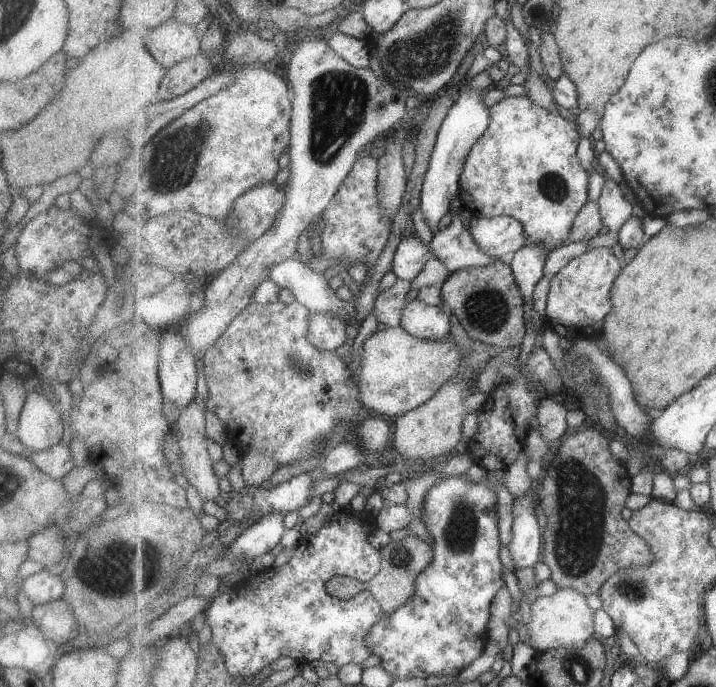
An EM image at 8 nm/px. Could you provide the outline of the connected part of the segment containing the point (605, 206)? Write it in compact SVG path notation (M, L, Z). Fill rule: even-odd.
M608 178L604 184L601 198L598 200L603 224L610 232L619 232L619 228L631 218L634 206L625 198L619 183L612 178Z

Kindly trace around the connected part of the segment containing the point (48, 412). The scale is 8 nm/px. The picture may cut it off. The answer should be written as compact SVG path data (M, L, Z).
M29 390L14 435L30 450L43 450L59 444L63 436L59 410L39 392Z

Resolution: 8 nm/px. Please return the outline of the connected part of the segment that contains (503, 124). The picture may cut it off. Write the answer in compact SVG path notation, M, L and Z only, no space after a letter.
M529 95L504 97L490 108L491 122L467 157L459 180L459 198L474 216L507 215L525 226L526 244L543 244L547 256L571 236L573 222L589 200L590 178L577 158L578 122L537 106Z

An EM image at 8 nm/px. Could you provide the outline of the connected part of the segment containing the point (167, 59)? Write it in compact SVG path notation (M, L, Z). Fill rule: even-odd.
M167 20L145 38L151 54L161 66L172 67L179 61L197 56L201 51L201 38L193 24Z

